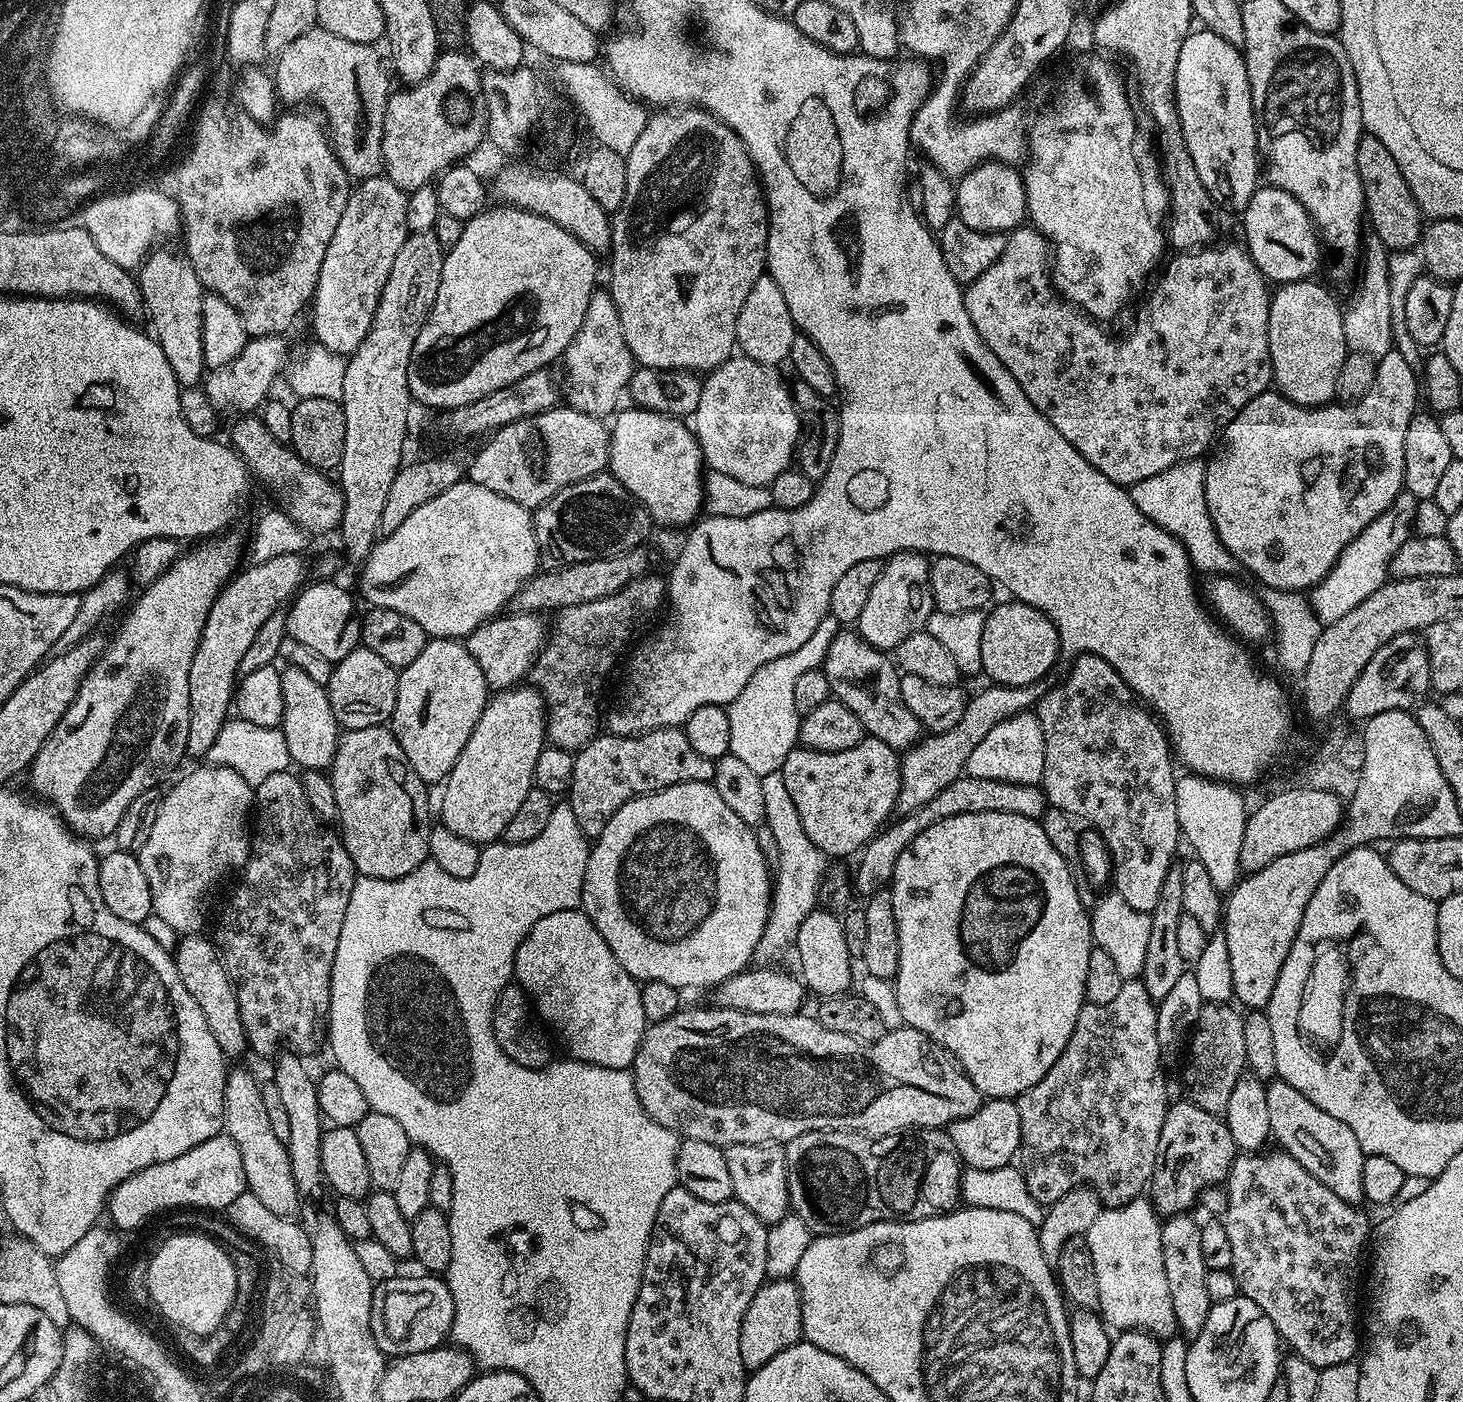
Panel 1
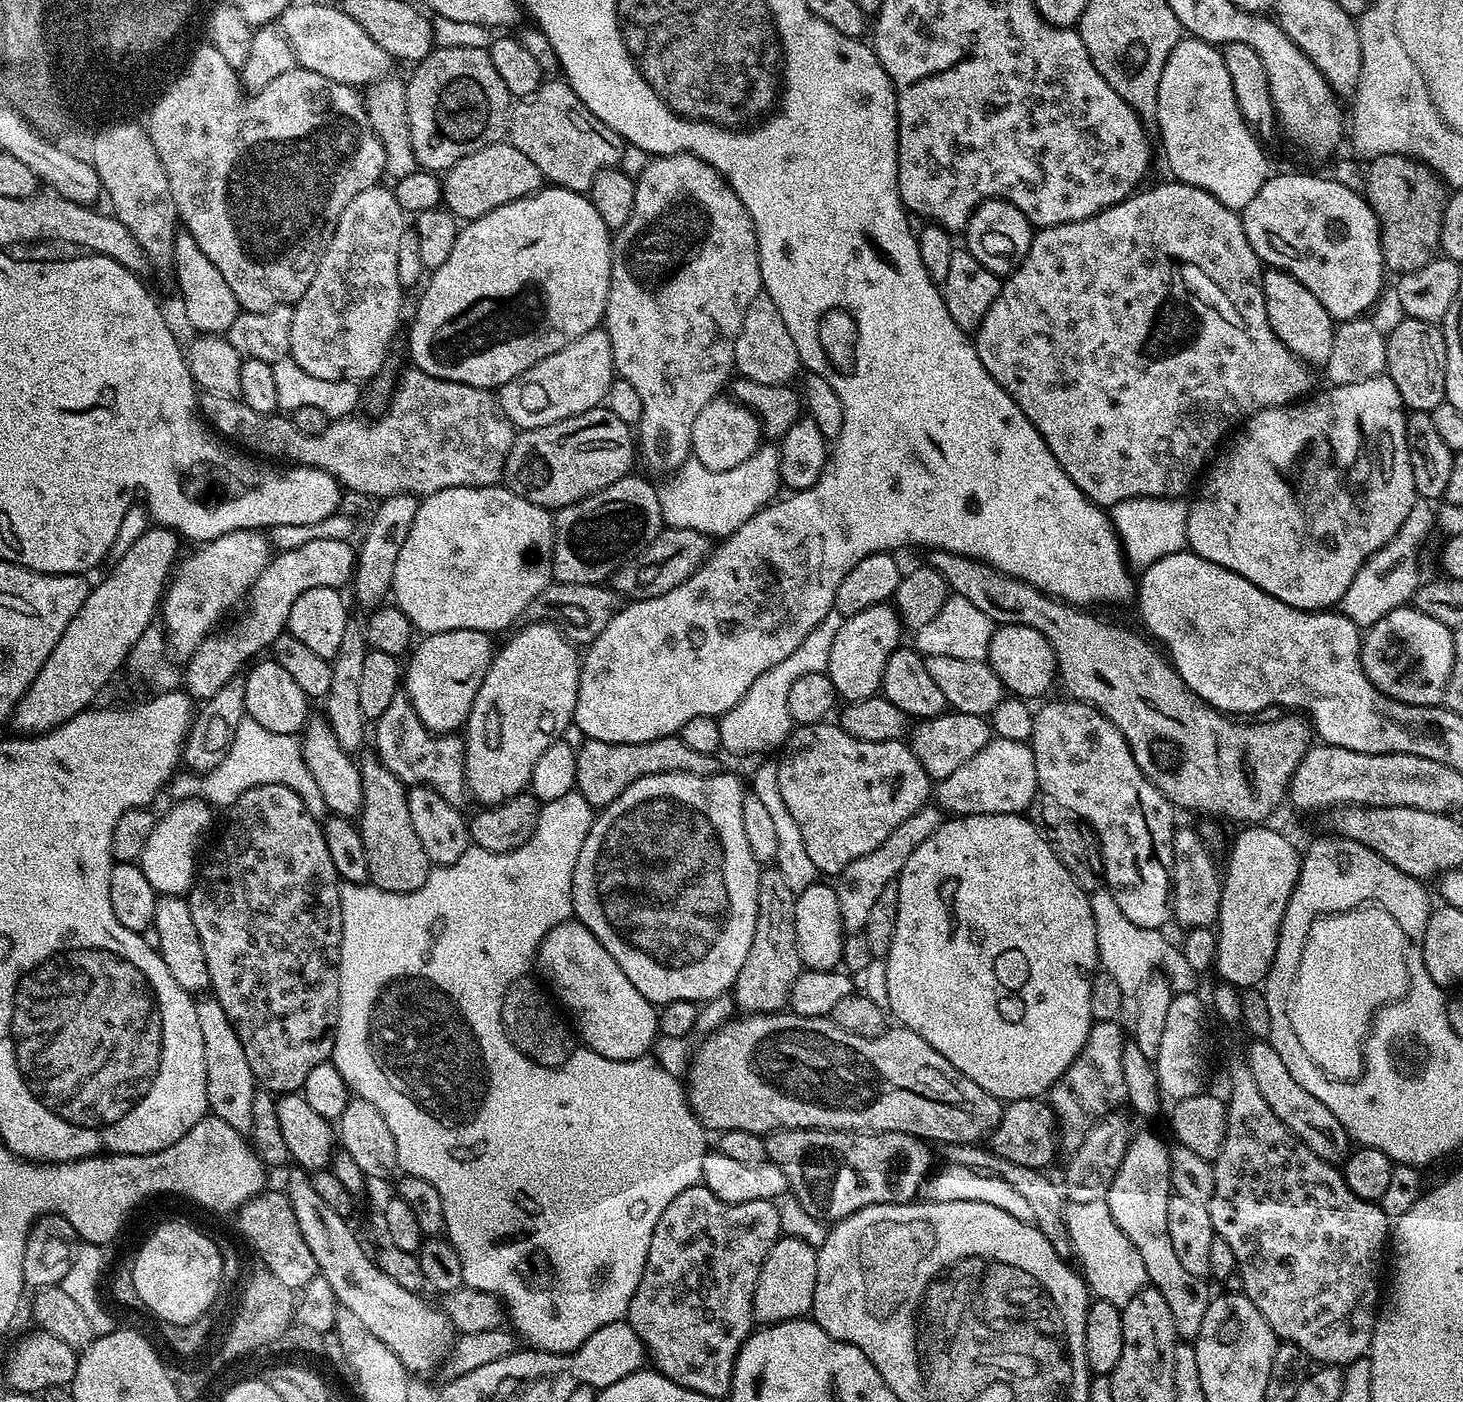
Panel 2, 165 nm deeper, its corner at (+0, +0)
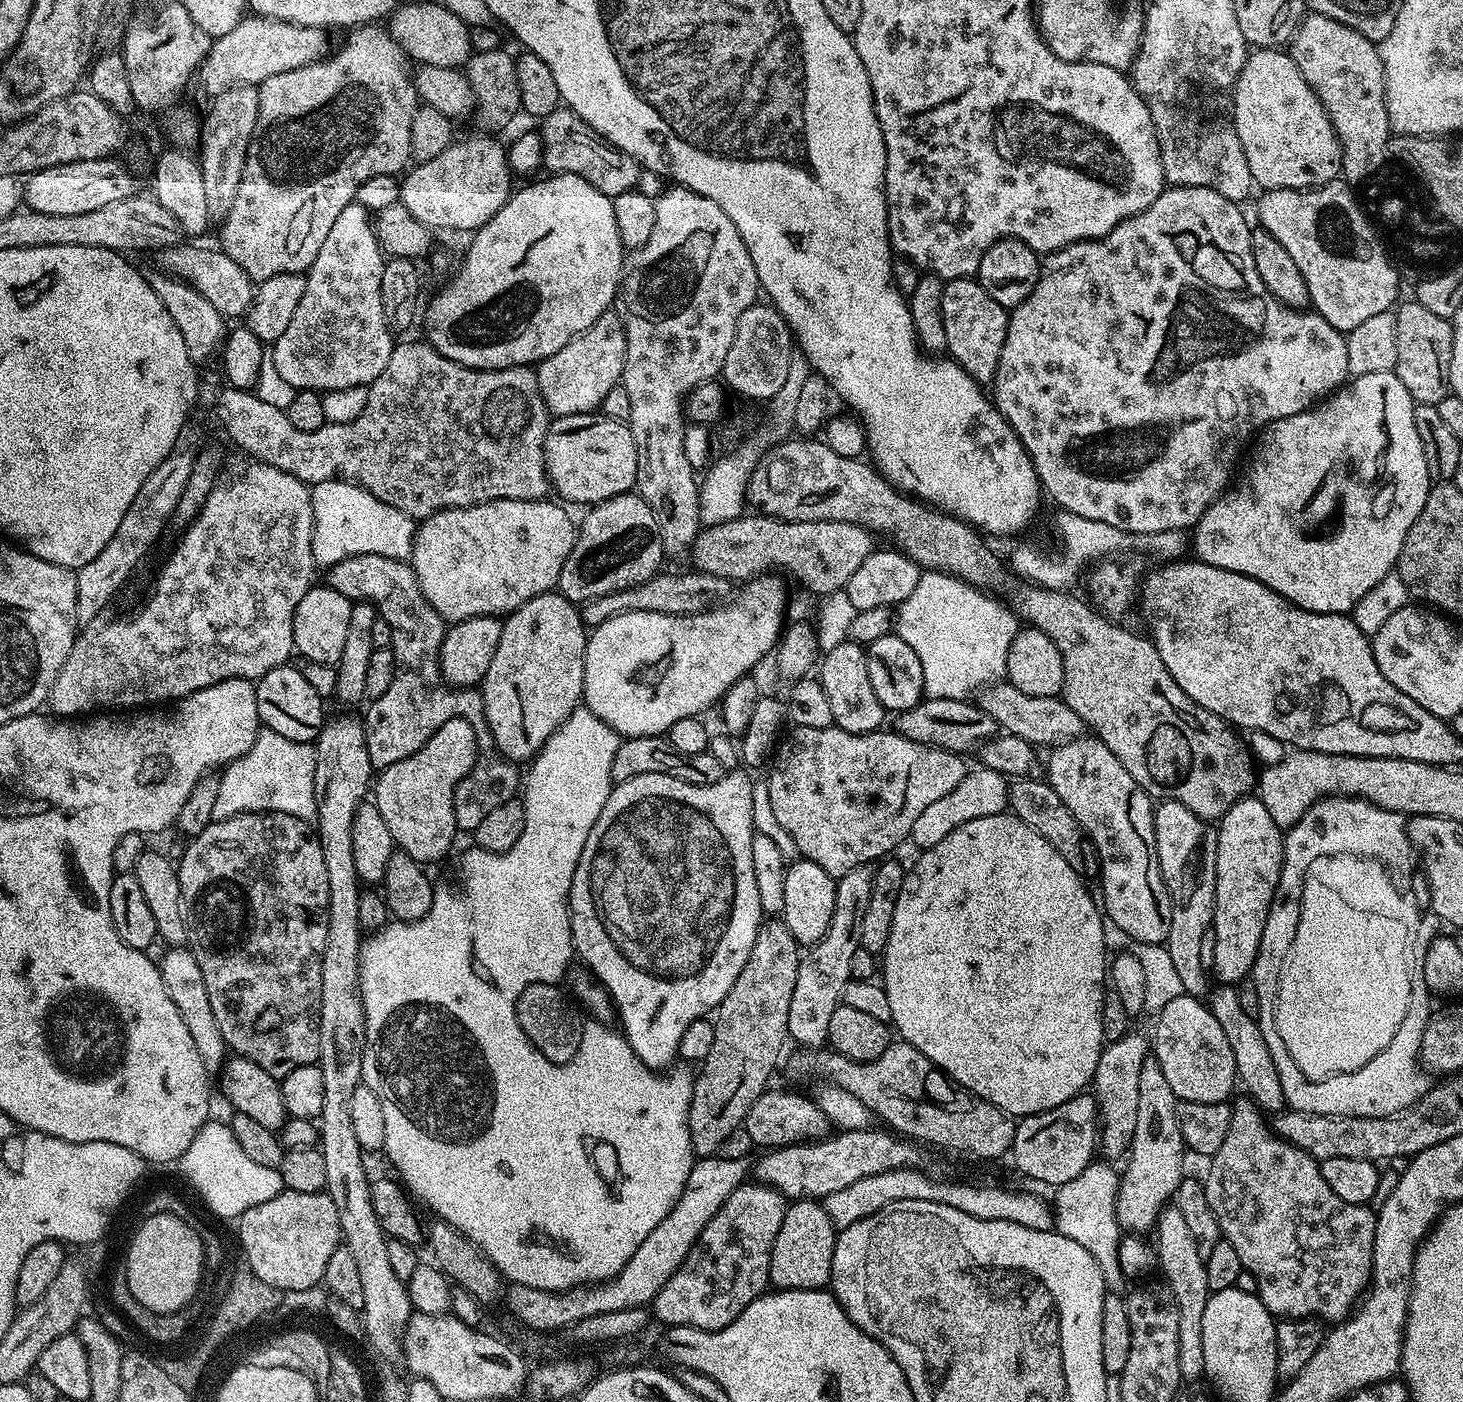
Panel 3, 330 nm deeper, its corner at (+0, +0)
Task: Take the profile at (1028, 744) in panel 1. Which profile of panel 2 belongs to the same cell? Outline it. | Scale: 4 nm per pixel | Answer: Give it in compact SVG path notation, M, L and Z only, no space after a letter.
M993 738L966 766L958 766L950 778L939 781L934 788L935 803L952 816L1024 814L1037 794L1031 743L999 738Z

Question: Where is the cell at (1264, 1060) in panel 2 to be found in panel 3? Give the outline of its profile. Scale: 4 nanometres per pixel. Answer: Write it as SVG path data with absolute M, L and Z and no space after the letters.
M1217 983L1209 991L1206 1003L1214 1014L1218 1026L1222 1026L1226 1039L1230 1041L1230 1051L1234 1053L1234 1066L1239 1087L1241 1089L1244 1087L1248 1091L1245 1092L1247 1099L1253 1100L1259 1105L1261 1111L1268 1114L1279 1113L1285 1107L1285 1103L1277 1066L1274 1065L1269 1047L1266 1046L1266 1038L1260 1029L1259 1019L1246 1014L1246 1009L1242 1006L1239 987Z

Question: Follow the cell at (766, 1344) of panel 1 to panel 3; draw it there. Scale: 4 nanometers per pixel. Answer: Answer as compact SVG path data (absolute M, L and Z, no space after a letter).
M793 1200L788 1205L782 1218L782 1226L778 1226L778 1234L774 1238L774 1246L770 1254L770 1270L768 1278L771 1287L776 1290L827 1289L832 1282L832 1263L834 1262L834 1246L838 1230L830 1222L830 1214L826 1214L823 1203L819 1200Z

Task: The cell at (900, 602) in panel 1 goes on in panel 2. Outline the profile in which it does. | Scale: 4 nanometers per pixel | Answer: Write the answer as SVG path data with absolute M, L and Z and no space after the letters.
M891 603L870 606L870 610L858 610L858 614L844 617L834 637L834 647L830 649L827 671L841 701L865 700L881 691L886 662L890 662L890 654L902 644L900 632L900 616Z

